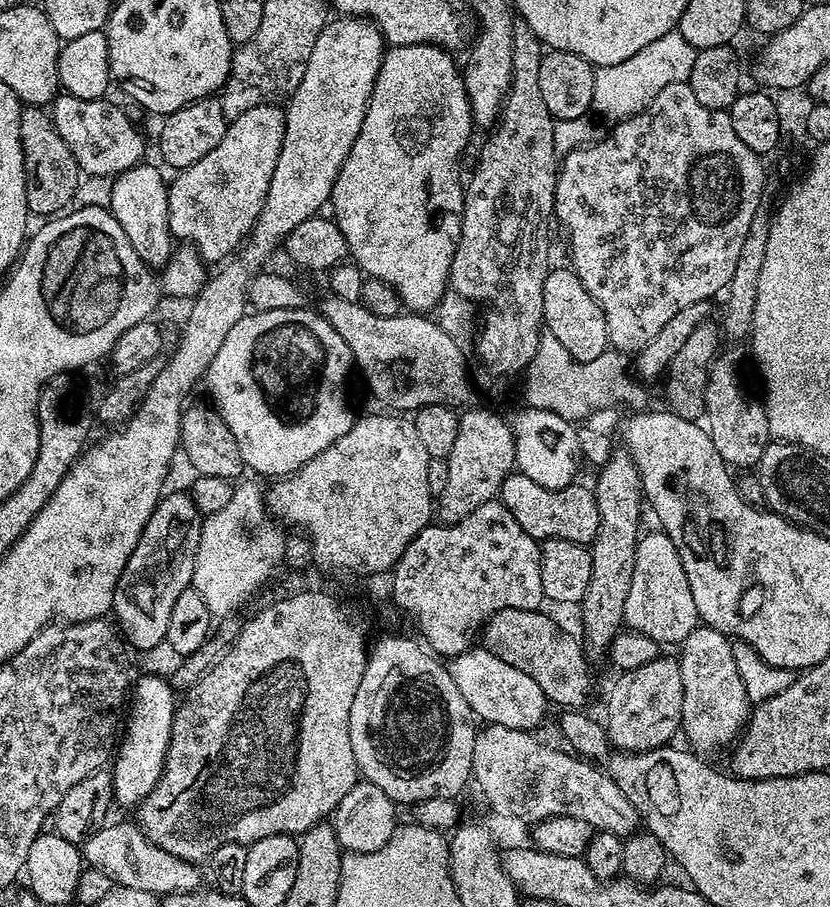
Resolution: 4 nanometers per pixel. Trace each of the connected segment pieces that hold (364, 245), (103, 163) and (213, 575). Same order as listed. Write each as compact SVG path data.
M407 44L392 46L385 51L384 61L378 70L376 85L370 96L368 110L362 130L358 138L354 138L354 146L350 146L350 154L334 182L330 208L333 208L334 219L346 238L349 257L364 271L365 277L386 282L400 296L400 303L409 313L428 314L439 305L440 300L449 291L448 271L454 262L456 243L460 240L460 219L464 217L465 181L460 180L460 164L456 159L464 152L468 139L474 133L472 111L464 85L464 73L459 63L452 61L453 53L434 44Z
M71 94L57 95L50 105L50 115L58 134L70 146L70 154L78 162L81 173L89 176L110 176L117 177L120 173L130 170L134 165L141 163L144 156L144 136L136 129L136 124L116 104L111 104L111 99L87 100L85 96L73 96Z
M252 480L239 481L233 487L229 504L214 514L204 516L201 521L203 528L192 587L202 595L203 602L214 618L233 615L233 610L283 565L287 531L276 522L272 522L268 530L263 526L261 522L266 496L263 487L260 488L256 484L258 482Z

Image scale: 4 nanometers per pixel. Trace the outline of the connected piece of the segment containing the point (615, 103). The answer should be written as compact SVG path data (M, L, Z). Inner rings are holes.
M677 30L662 34L662 38L658 38L658 42L650 42L650 46L642 46L642 50L634 54L634 58L626 58L626 62L618 62L618 66L596 68L592 112L608 120L607 122L619 122L646 110L646 106L650 106L662 86L687 81L697 51Z

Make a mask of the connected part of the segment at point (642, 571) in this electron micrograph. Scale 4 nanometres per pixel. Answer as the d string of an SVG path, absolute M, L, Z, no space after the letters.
M663 530L655 531L645 531L636 543L634 578L630 578L630 594L626 597L624 624L631 631L646 634L646 638L654 638L654 642L658 645L679 646L698 627L701 619L694 606L694 594L690 594L690 582L686 582L686 570L682 570L682 558L678 558L678 550L674 546L674 542L670 542L670 538Z

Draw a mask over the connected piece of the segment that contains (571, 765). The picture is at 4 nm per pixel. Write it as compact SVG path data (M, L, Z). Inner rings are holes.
M490 724L476 733L472 780L484 791L488 804L508 820L545 820L547 816L573 816L590 822L596 832L631 836L641 827L638 810L595 763L571 751L547 748L531 731L510 730Z

